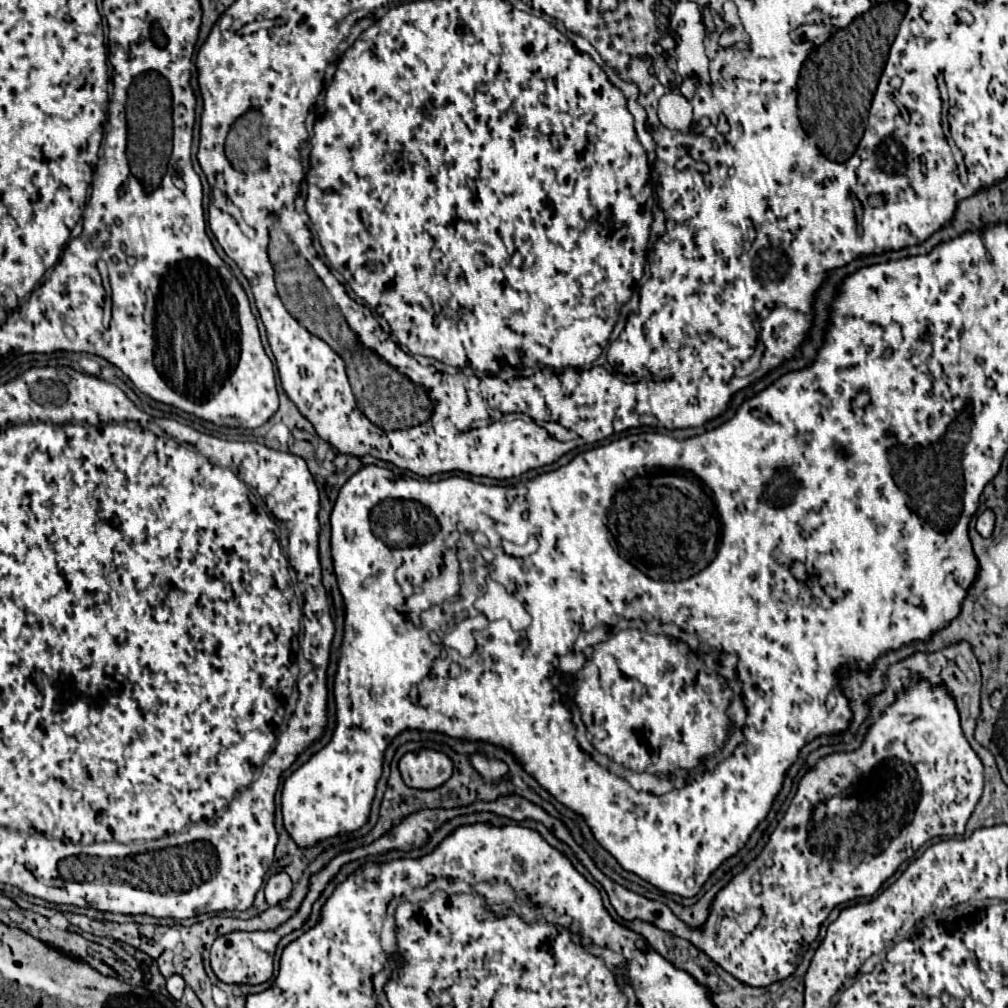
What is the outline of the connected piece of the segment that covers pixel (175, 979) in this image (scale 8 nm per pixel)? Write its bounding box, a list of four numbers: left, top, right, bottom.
[166,974,184,1000]

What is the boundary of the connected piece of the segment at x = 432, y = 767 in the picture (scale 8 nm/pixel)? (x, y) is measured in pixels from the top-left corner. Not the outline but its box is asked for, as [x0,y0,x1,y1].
[400,750,452,790]

